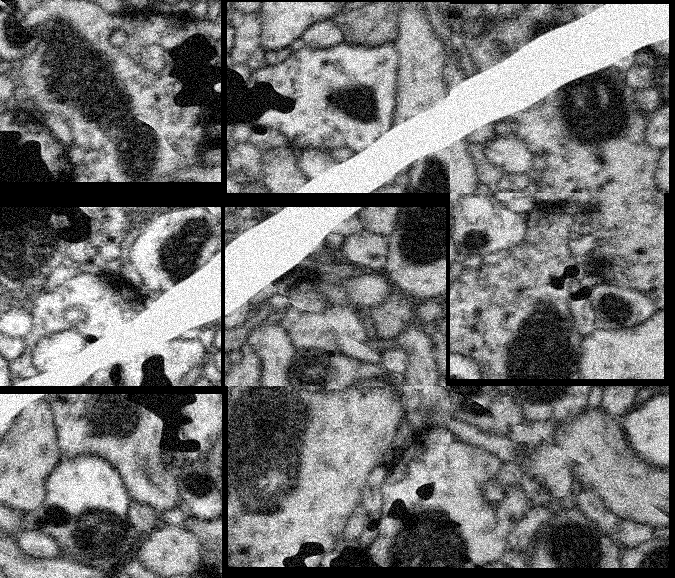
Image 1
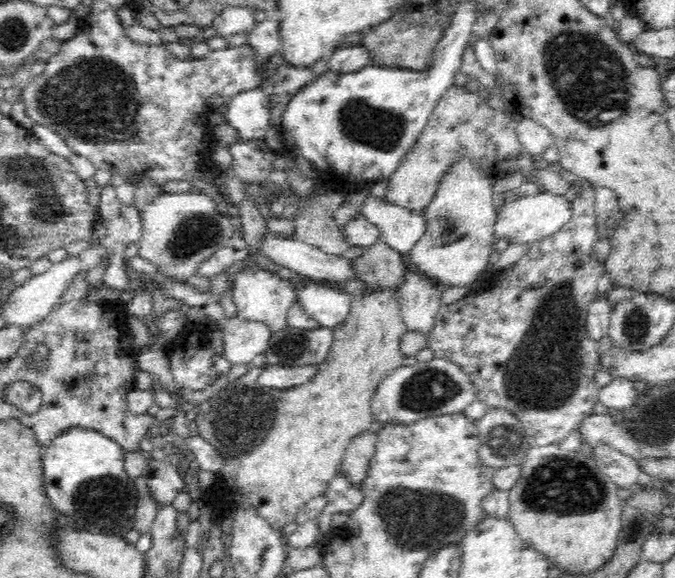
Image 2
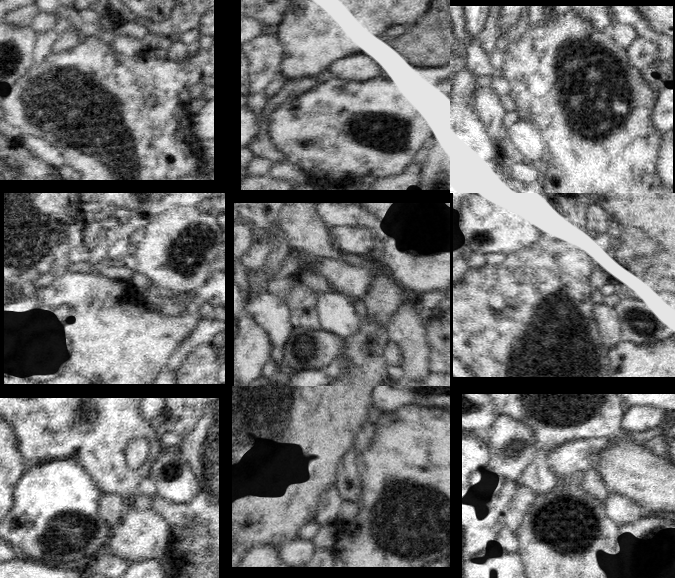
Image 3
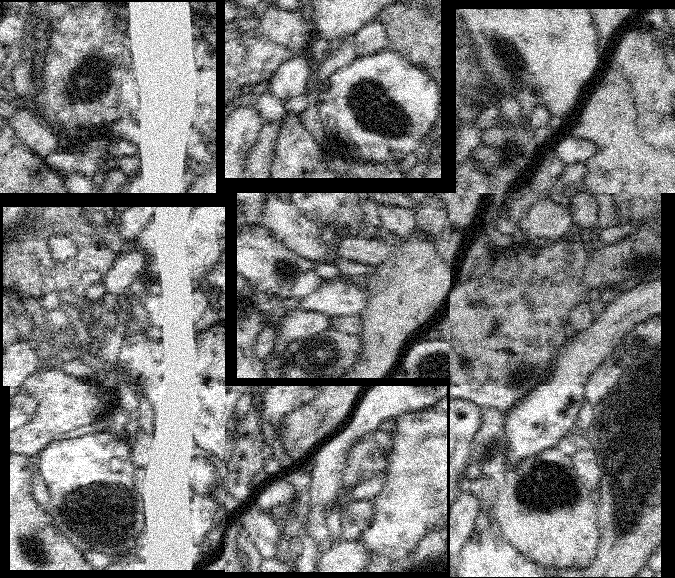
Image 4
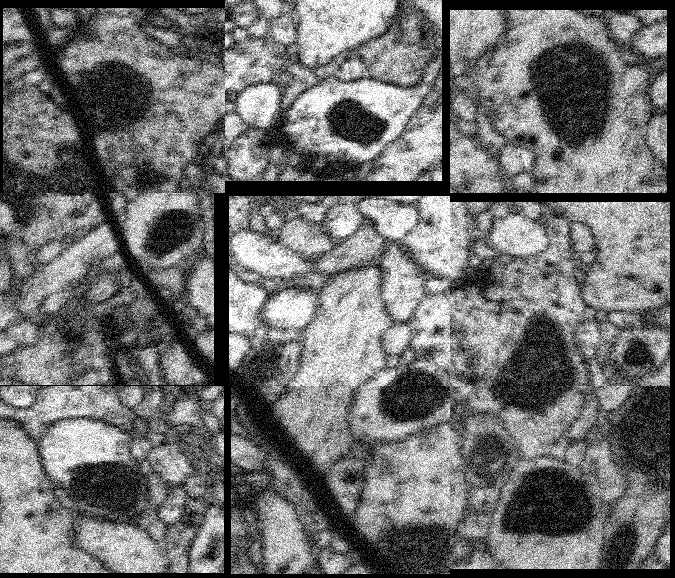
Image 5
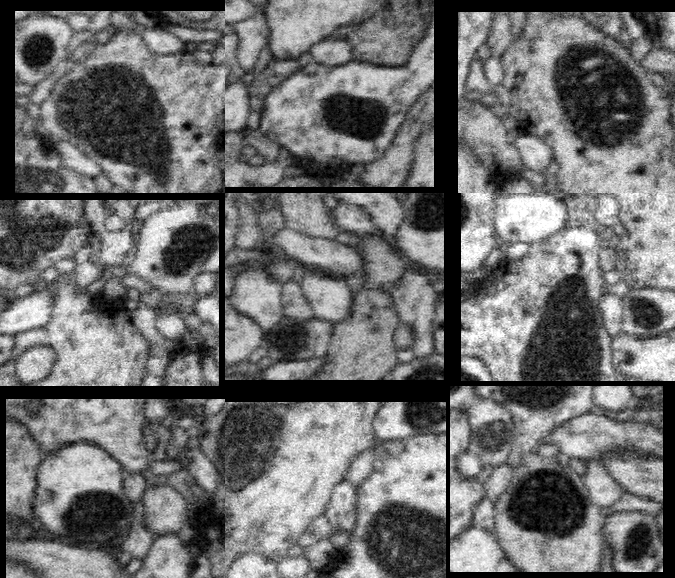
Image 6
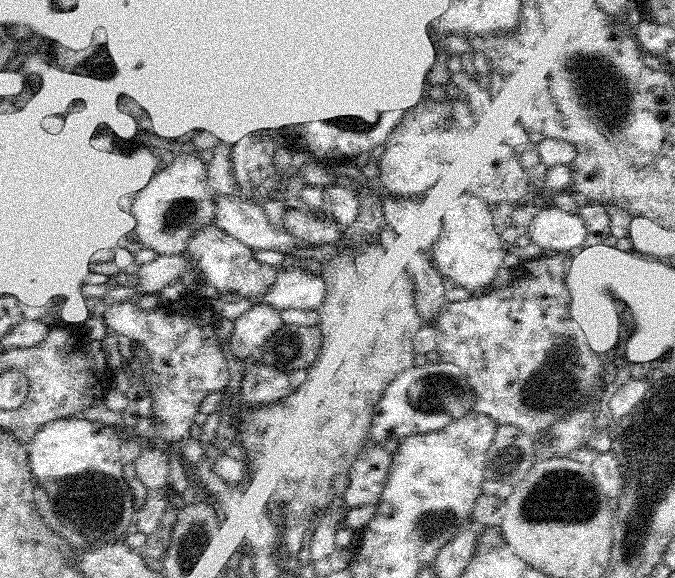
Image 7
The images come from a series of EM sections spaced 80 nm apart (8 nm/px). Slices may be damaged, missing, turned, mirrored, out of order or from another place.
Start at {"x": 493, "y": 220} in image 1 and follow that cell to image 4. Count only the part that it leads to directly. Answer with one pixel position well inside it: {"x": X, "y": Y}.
{"x": 546, "y": 220}

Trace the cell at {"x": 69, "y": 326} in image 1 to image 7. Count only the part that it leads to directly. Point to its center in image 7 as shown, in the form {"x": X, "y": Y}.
{"x": 69, "y": 373}

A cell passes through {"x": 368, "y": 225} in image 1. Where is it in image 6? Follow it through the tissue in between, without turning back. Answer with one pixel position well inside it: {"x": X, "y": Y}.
{"x": 468, "y": 126}

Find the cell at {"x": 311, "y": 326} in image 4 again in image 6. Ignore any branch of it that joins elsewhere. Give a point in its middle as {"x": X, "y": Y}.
{"x": 239, "y": 335}

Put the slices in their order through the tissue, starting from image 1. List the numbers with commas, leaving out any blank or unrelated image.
1, 3, 6, 2, 5, 7, 4

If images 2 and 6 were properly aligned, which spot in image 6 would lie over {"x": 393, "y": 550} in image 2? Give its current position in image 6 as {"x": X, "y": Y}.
{"x": 388, "y": 574}

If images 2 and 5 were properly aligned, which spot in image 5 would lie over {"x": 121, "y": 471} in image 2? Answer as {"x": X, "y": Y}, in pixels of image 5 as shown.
{"x": 123, "y": 460}

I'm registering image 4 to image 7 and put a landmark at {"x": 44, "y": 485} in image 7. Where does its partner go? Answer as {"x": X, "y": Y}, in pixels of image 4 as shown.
{"x": 48, "y": 496}

